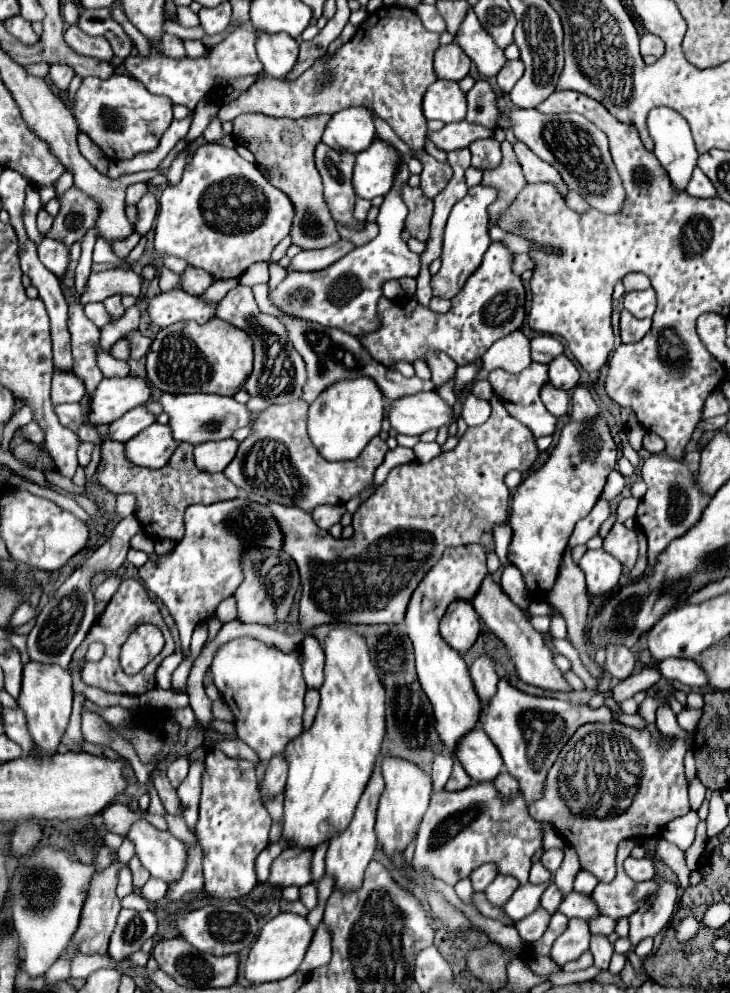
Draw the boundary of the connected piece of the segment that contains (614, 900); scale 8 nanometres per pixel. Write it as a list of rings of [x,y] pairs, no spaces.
[[[622,840],[622,844],[618,844],[616,878],[608,884],[600,882],[592,892],[592,898],[598,904],[600,914],[606,914],[614,920],[626,918],[632,912],[636,912],[656,888],[654,880],[652,882],[634,882],[626,876],[622,862],[630,856],[630,850],[634,848],[634,844],[636,844],[636,840]]]

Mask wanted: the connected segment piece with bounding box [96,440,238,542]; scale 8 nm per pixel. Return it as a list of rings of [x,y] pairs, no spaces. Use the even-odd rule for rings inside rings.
[[[104,440],[100,450],[100,462],[98,462],[98,482],[108,488],[114,494],[132,494],[136,496],[136,508],[134,514],[138,522],[142,524],[142,530],[152,540],[174,540],[178,542],[184,536],[184,510],[192,504],[212,504],[222,500],[232,500],[238,496],[238,488],[226,480],[222,472],[208,474],[196,468],[192,458],[192,444],[178,444],[174,454],[170,456],[168,464],[158,470],[146,470],[146,468],[134,468],[132,464],[126,464],[122,456],[120,442]]]

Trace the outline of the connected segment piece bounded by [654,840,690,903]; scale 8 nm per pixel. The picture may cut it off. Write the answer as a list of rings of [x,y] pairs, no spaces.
[[[660,840],[654,846],[654,858],[660,860],[662,864],[666,864],[678,876],[677,903],[679,903],[686,886],[688,886],[688,876],[690,876],[690,870],[686,868],[686,862],[684,862],[684,852],[666,844],[666,840]]]

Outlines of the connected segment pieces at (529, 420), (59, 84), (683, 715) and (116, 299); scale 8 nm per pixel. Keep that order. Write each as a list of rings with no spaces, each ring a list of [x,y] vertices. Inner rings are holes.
[[[532,362],[532,364],[530,364],[522,374],[518,374],[518,376],[512,376],[512,374],[508,374],[508,372],[504,372],[504,370],[492,370],[492,372],[488,374],[488,382],[492,384],[494,392],[502,398],[502,402],[504,402],[506,410],[510,412],[510,416],[514,416],[514,418],[520,420],[524,426],[528,426],[536,438],[540,438],[540,436],[550,436],[550,434],[554,432],[554,428],[556,428],[556,418],[546,410],[546,406],[542,404],[542,400],[540,400],[540,396],[538,396],[538,388],[542,388],[542,384],[548,382],[548,380],[546,380],[546,368],[548,368],[546,364]]]
[[[57,62],[50,66],[49,79],[60,92],[64,92],[68,88],[73,76],[75,76],[75,72],[65,62]]]
[[[685,707],[678,714],[678,724],[682,729],[695,731],[695,728],[700,722],[700,716],[703,715],[703,709],[692,709]]]
[[[116,294],[116,296],[110,296],[110,298],[106,298],[104,300],[104,306],[106,306],[106,312],[110,314],[110,320],[114,322],[114,320],[118,320],[122,314],[124,314],[124,306],[122,306],[122,302],[120,302],[120,296]]]

